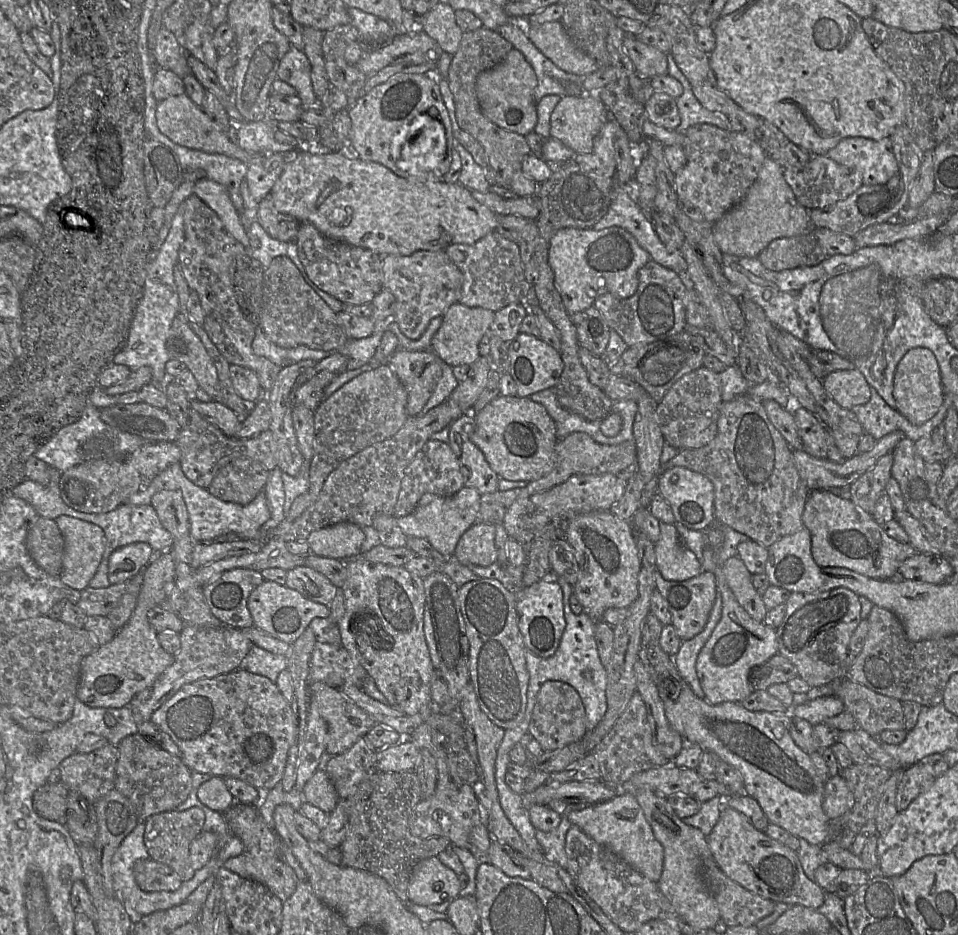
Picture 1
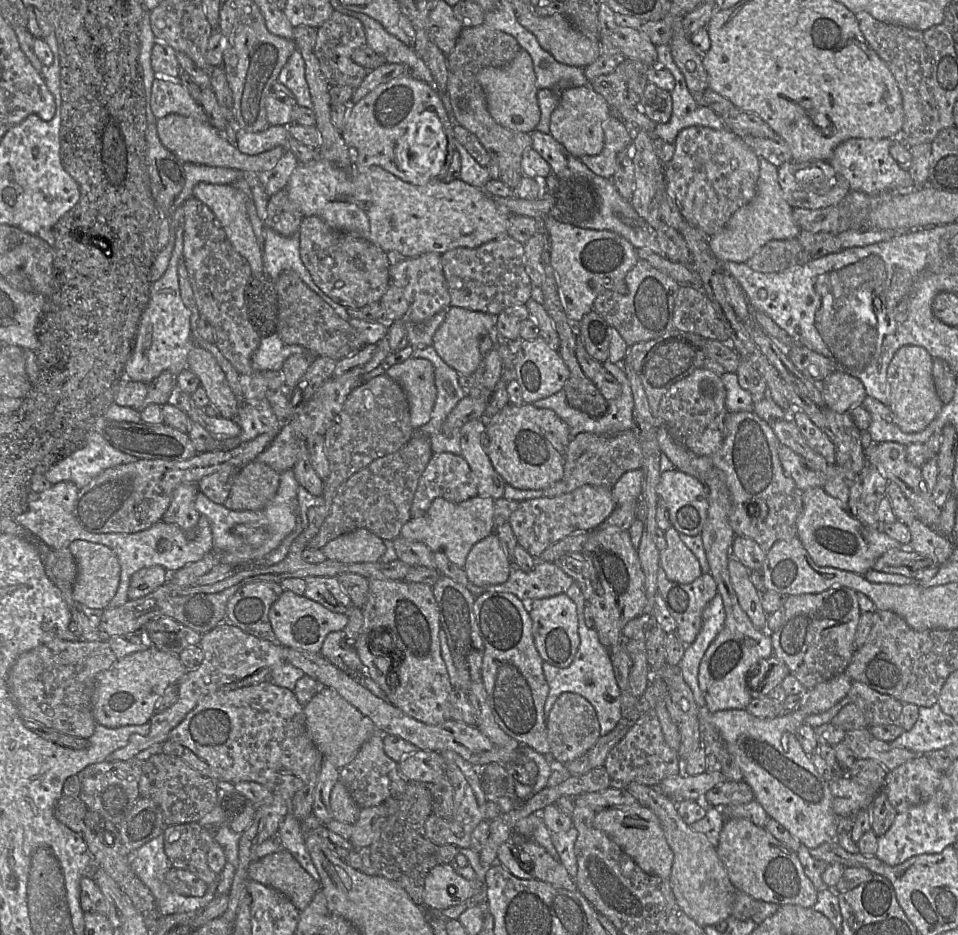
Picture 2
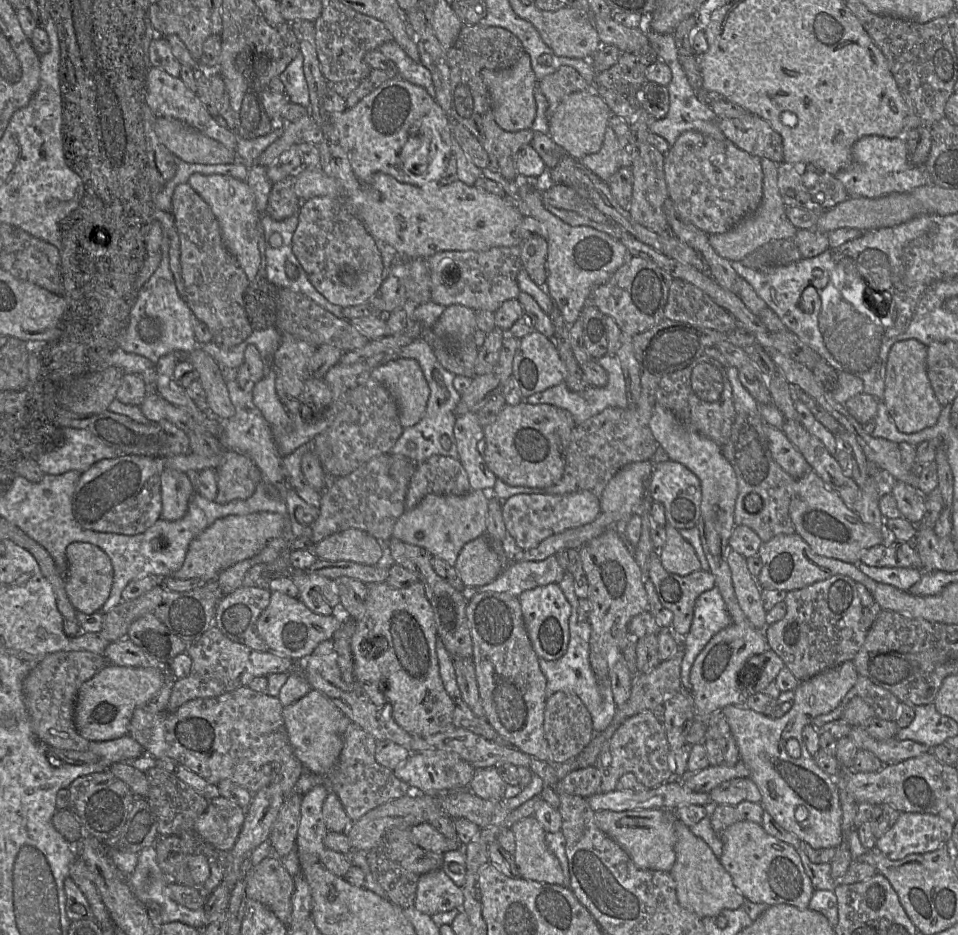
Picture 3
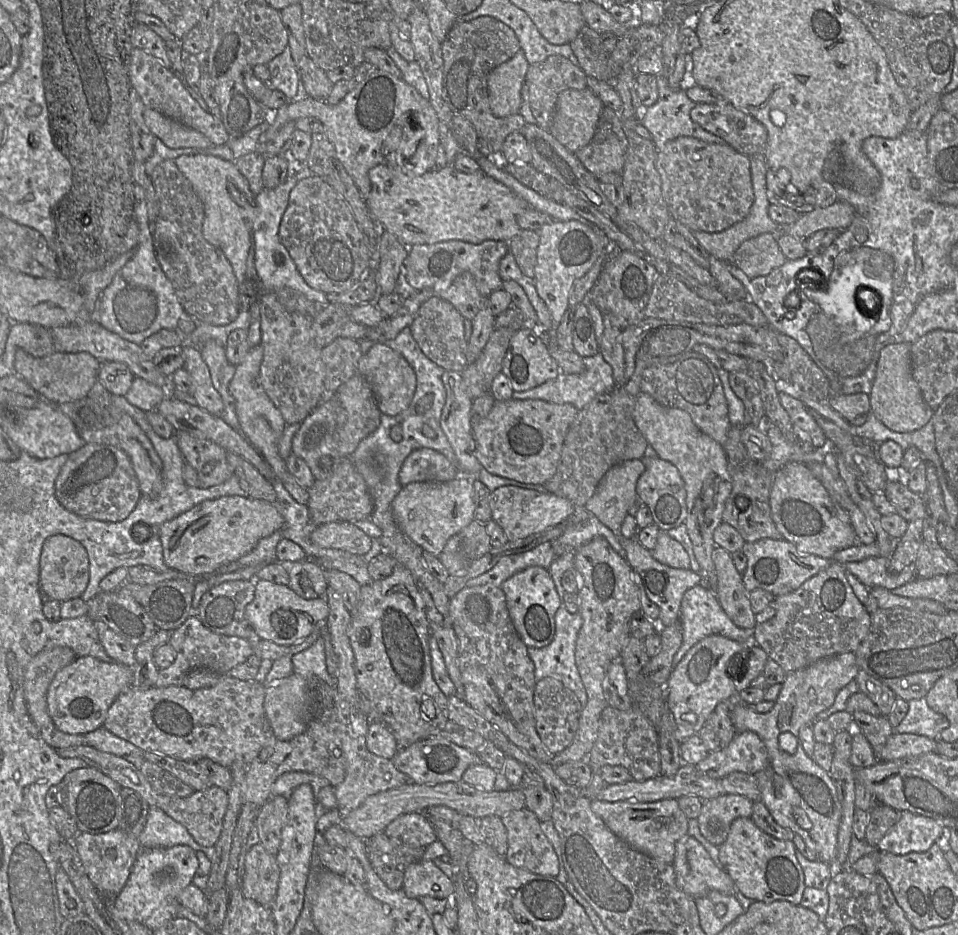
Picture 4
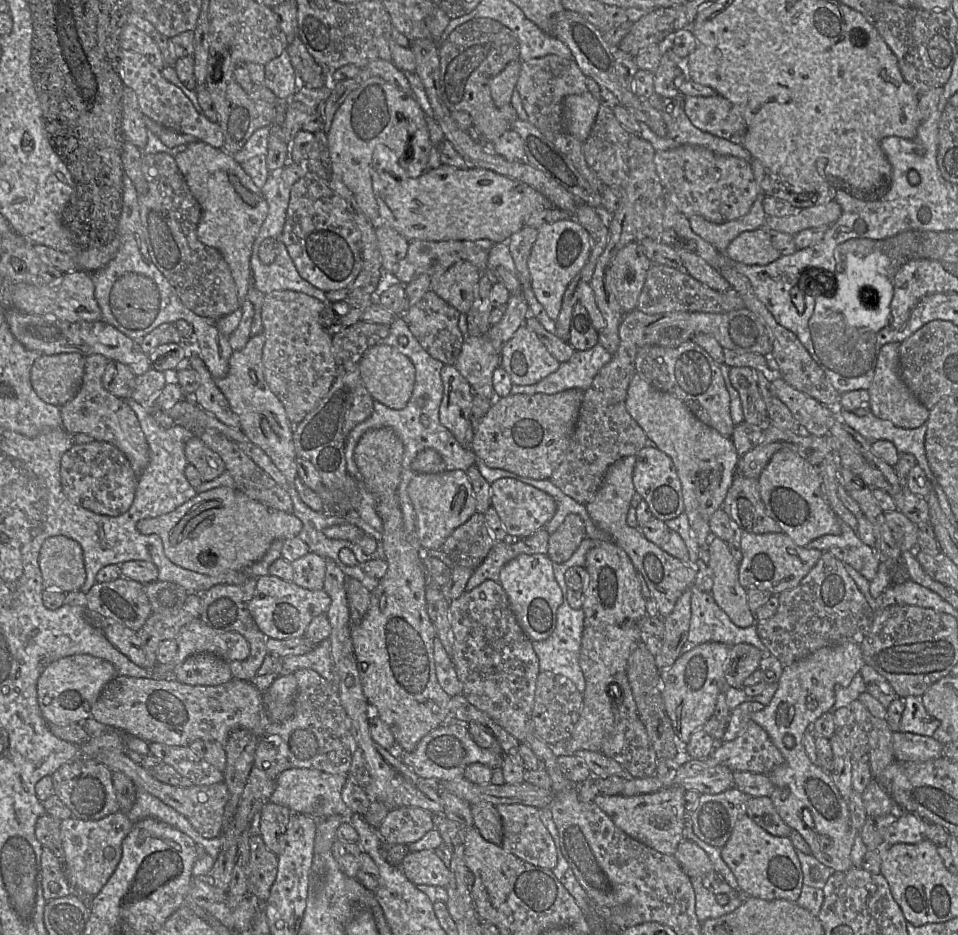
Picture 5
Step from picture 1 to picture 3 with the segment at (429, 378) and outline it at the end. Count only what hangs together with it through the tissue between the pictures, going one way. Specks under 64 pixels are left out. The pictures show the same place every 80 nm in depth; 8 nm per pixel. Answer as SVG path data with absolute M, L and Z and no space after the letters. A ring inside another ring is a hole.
M397 357L372 368L370 377L381 382L394 397L398 406L400 421L404 428L413 426L422 419L429 400L430 388L417 360Z

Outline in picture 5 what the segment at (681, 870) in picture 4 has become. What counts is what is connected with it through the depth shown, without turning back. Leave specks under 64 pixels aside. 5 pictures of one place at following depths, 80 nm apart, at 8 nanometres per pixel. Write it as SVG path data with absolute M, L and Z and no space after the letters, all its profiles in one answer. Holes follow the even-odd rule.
M684 839L675 854L683 872L690 878L699 877L706 881L716 881L718 874L707 854L698 845Z

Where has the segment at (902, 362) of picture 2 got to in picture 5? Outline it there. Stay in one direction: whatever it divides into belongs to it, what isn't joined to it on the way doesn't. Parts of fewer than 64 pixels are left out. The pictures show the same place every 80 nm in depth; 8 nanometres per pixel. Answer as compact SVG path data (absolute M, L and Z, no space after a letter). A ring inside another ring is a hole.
M887 343L879 351L875 374L868 389L871 412L878 418L890 421L897 427L913 429L923 425L928 417L928 410L909 390L899 373L900 343Z

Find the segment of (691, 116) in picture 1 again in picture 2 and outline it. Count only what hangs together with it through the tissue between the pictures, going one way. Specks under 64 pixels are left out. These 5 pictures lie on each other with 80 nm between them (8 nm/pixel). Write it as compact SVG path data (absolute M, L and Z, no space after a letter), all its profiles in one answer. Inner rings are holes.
M668 44L656 46L657 64L666 68L675 80L674 89L670 92L672 115L667 123L656 124L654 137L674 144L679 132L690 126L703 126L714 130L725 129L721 118L710 108L697 105L690 94L685 79L675 65Z

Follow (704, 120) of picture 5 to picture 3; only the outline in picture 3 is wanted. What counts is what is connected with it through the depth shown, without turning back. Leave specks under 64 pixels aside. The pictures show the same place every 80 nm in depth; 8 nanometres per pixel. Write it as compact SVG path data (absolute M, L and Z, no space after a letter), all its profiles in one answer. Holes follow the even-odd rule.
M745 113L739 118L716 118L716 123L725 139L738 149L776 164L783 161L780 135L757 115Z

